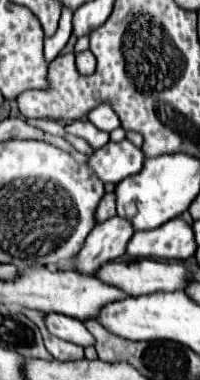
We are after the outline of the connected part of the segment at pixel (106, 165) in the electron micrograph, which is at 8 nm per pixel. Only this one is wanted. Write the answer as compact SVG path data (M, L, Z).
M129 140L107 142L89 156L89 168L103 180L119 184L123 178L137 174L143 168L143 152Z

